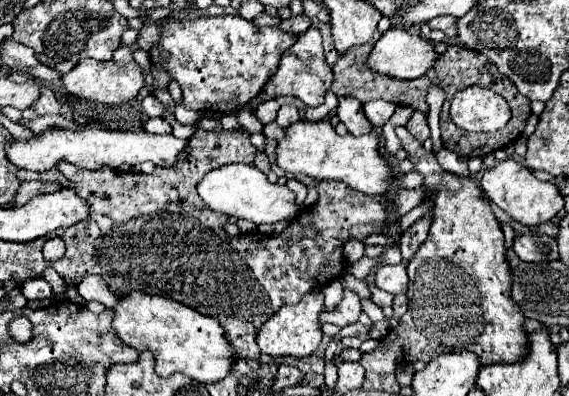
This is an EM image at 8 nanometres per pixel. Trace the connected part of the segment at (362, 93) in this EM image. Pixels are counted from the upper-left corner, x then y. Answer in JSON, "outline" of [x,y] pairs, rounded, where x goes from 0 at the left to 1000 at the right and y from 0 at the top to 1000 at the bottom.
{"outline":[[[640,109],[629,119],[615,119],[608,134],[598,139],[598,149],[587,164],[587,210],[583,210],[583,230],[591,240],[615,240],[626,245],[633,260],[647,260],[654,250],[675,250],[675,255],[689,255],[696,265],[717,265],[738,280],[752,280],[752,260],[749,260],[749,230],[756,215],[756,189],[745,189],[738,199],[728,205],[699,205],[699,199],[685,199],[678,189],[633,189],[636,164],[640,164],[640,144],[654,129],[657,109]]]}

